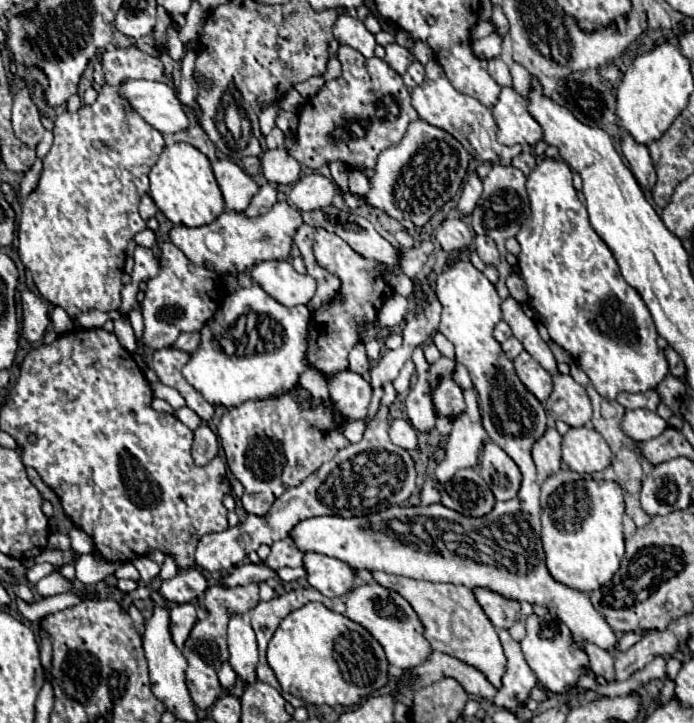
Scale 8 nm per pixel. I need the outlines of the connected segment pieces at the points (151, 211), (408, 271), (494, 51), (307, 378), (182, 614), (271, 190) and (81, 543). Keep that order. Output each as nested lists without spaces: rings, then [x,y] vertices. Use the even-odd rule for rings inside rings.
[[[146,194],[146,196],[142,198],[142,202],[140,202],[140,216],[142,216],[144,220],[150,220],[150,218],[156,216],[156,212],[158,212],[158,208],[156,208],[154,200]]]
[[[420,242],[418,246],[414,246],[402,254],[400,266],[408,278],[414,278],[422,270],[422,266],[426,264],[428,258],[430,258],[430,254],[426,254],[426,242]]]
[[[494,32],[494,34],[488,36],[488,38],[474,40],[474,42],[472,42],[472,50],[474,50],[474,54],[478,54],[480,58],[490,60],[490,58],[494,58],[494,56],[498,56],[498,54],[502,52],[502,38],[500,38],[498,32]]]
[[[308,368],[302,376],[300,376],[300,384],[318,400],[328,400],[328,386],[326,386],[326,380],[320,376],[320,372]]]
[[[178,604],[170,610],[170,634],[178,648],[184,646],[184,642],[190,634],[190,626],[194,626],[196,620],[198,620],[198,616],[196,616],[196,608],[192,604]]]
[[[264,184],[260,188],[260,192],[252,198],[250,206],[244,210],[246,216],[260,216],[260,214],[266,214],[278,200],[278,190],[270,184]]]
[[[72,528],[70,530],[70,550],[76,554],[76,556],[82,556],[82,554],[90,554],[92,552],[92,538],[86,536],[82,530],[78,528]]]

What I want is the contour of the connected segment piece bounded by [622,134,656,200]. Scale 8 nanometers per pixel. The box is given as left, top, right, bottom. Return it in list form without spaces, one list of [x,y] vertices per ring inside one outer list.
[[[622,134],[622,154],[628,160],[634,178],[638,180],[638,186],[642,188],[644,196],[650,200],[652,198],[652,188],[656,184],[656,172],[652,166],[647,146],[638,146],[630,134]]]

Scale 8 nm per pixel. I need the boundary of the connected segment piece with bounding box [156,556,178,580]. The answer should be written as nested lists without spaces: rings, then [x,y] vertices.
[[[166,556],[166,562],[162,564],[156,580],[168,580],[168,578],[172,578],[174,574],[178,574],[178,566],[174,566],[174,560],[172,560],[170,556]]]

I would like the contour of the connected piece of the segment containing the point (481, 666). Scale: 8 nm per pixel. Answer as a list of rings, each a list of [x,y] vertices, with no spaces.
[[[372,572],[372,578],[380,586],[398,592],[402,598],[410,602],[410,606],[414,608],[414,612],[418,614],[424,626],[424,638],[430,642],[432,650],[438,650],[442,654],[458,658],[460,662],[468,666],[474,666],[486,676],[486,680],[494,688],[502,686],[502,676],[506,672],[506,656],[504,656],[500,638],[496,634],[496,628],[492,626],[490,618],[480,608],[472,588],[444,584],[444,582],[414,580],[406,576],[392,576],[386,572]]]

